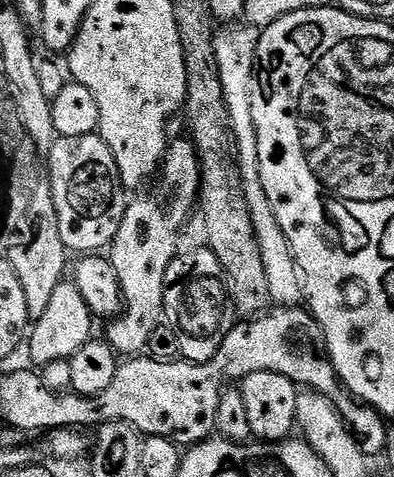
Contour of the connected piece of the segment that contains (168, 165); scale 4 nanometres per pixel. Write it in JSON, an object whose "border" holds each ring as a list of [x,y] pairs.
{"border":[[[188,138],[177,139],[174,143],[172,140],[168,144],[152,186],[128,200],[119,233],[111,244],[111,262],[119,277],[123,310],[108,324],[107,342],[121,357],[140,356],[148,348],[151,333],[163,321],[167,265],[171,265],[171,261],[179,254],[177,238],[189,214],[192,211],[194,213],[198,206],[201,194],[200,163],[196,149]]]}

